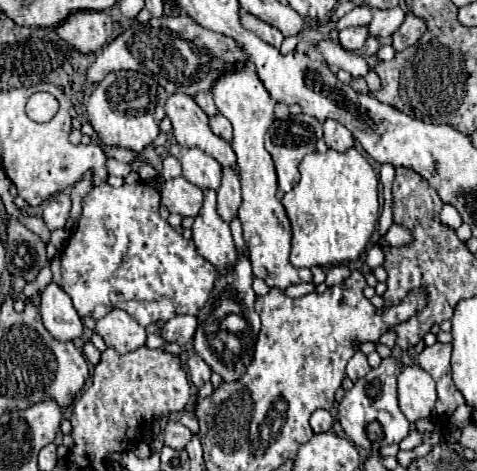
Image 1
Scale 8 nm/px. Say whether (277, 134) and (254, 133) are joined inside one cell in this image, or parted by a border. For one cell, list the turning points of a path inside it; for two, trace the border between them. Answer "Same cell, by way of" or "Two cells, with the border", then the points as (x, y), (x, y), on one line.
Two cells, with the border (275, 119), (266, 132), (265, 147), (274, 161), (280, 194)

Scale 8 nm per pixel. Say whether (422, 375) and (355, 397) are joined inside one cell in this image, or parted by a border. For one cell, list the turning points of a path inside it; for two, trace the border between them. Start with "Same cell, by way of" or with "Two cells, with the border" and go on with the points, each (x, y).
Two cells, with the border (403, 367), (402, 373), (397, 379), (397, 397), (402, 414), (411, 423)

